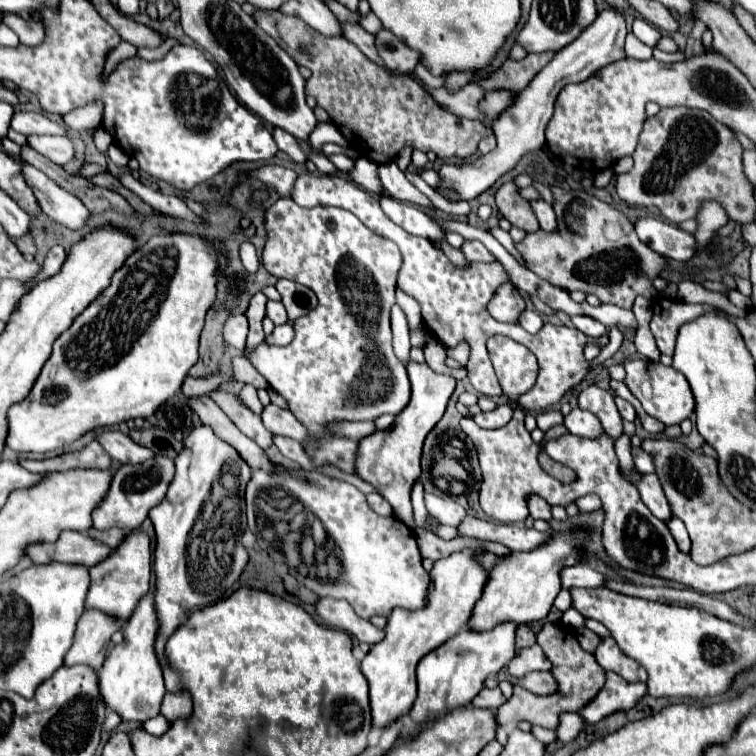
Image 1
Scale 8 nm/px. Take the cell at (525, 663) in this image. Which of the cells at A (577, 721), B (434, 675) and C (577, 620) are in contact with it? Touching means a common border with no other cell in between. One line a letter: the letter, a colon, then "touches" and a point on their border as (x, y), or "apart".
A: apart
B: touches (510, 659)
C: apart

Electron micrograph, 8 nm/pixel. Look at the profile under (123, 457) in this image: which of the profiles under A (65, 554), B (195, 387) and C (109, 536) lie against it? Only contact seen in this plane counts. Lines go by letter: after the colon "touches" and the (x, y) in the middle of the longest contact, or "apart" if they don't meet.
A: apart
B: apart
C: apart

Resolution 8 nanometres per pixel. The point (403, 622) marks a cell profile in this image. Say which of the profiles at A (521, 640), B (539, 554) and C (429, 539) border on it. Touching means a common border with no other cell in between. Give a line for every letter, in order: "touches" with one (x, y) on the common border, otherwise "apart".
A: apart
B: touches (478, 598)
C: touches (456, 551)

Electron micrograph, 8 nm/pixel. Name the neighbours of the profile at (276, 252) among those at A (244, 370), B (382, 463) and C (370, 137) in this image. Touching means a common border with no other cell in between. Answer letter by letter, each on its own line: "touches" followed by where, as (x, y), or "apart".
A: touches (256, 368)
B: touches (410, 390)
C: apart

